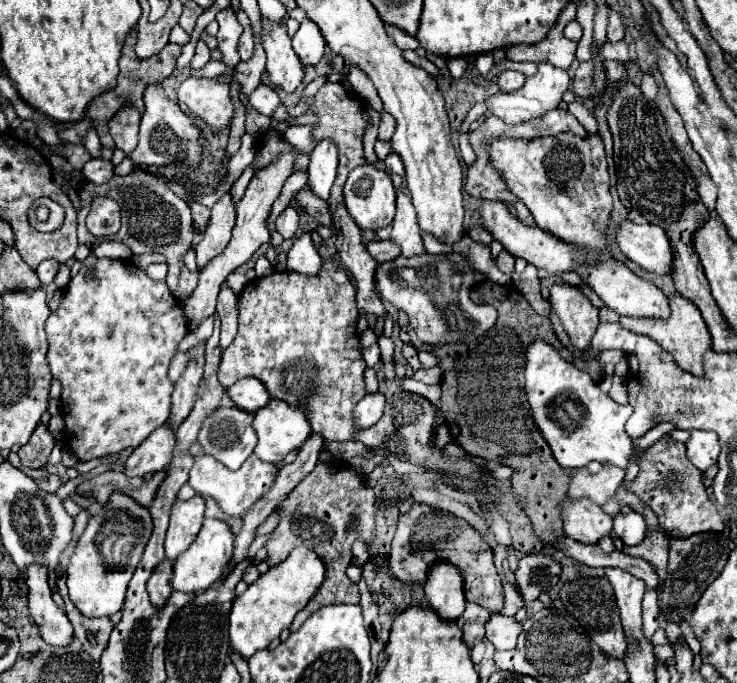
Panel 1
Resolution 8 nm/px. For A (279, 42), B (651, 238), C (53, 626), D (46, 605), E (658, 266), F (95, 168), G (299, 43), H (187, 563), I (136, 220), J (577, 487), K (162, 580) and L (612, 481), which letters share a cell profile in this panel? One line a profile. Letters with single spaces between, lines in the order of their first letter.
A
B E
C D
F
G
H
I
J L
K

